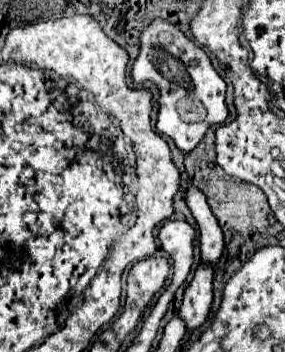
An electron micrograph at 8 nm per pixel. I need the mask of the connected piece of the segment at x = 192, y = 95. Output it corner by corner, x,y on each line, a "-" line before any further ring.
155,19
141,35
141,53
133,65
131,71
135,83
143,83
143,81
153,81
159,87
159,115
157,115
157,131
171,137
175,141
175,145
189,153
191,149
195,149
195,145
199,145
199,141
203,141
205,133
209,127
213,125
223,125
229,117
229,109
225,103
225,81
219,77
219,73
213,69
207,53
197,47
191,39
187,39
179,27

